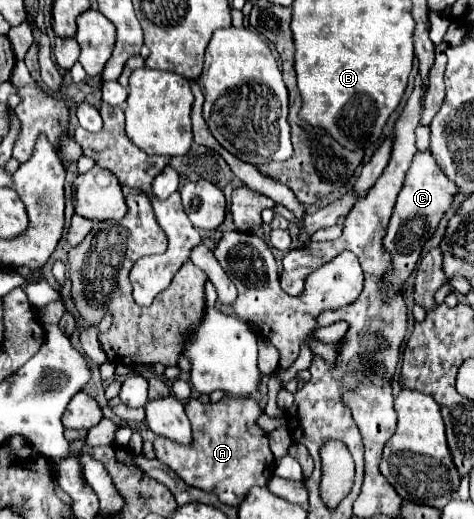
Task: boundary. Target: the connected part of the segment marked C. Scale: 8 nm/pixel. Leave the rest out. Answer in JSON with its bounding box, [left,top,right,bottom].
[381,151,457,297]

